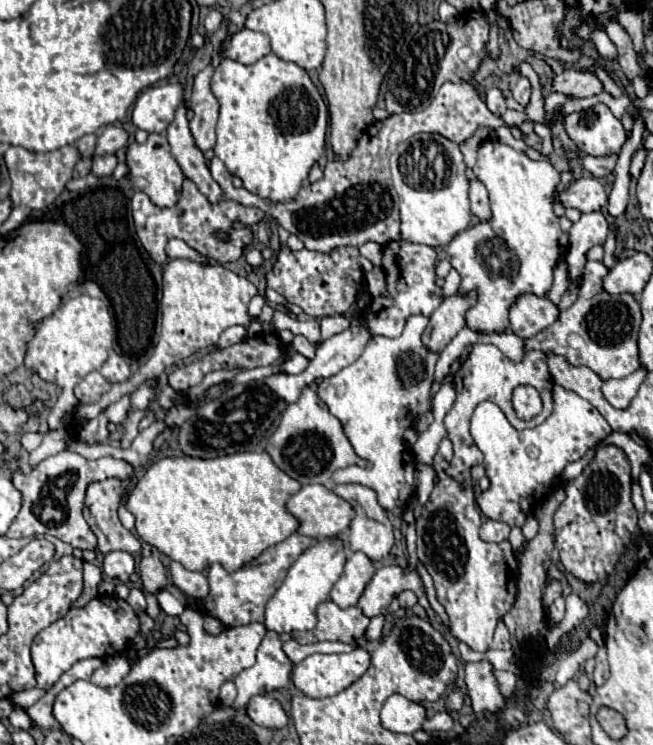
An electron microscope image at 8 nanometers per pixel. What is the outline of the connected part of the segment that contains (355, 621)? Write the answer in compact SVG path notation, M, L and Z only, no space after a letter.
M333 600L319 604L319 622L309 632L293 632L291 638L301 644L315 644L321 640L355 642L365 634L369 618L361 614L361 608L339 608Z

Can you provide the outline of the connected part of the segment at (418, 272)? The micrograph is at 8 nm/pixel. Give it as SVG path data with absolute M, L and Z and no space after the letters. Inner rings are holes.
M409 240L389 242L383 248L383 262L381 262L383 270L387 272L385 282L387 282L389 296L375 296L363 316L351 314L349 316L351 326L365 326L371 332L371 336L395 338L403 332L403 326L409 316L413 316L413 314L431 316L435 312L435 308L443 302L441 288L435 284L435 280L437 280L435 262L437 262L437 252L431 246L415 244Z

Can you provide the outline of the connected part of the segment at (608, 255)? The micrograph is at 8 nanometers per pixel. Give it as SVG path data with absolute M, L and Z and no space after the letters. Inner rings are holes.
M611 228L609 230L605 244L603 244L604 249L603 264L605 264L607 268L611 268L611 266L615 264L615 246L617 246L616 234L615 231Z

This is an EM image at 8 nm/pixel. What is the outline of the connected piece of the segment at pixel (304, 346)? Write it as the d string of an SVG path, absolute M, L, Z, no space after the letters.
M295 336L295 338L293 338L293 348L295 348L299 354L307 356L307 358L313 358L313 354L315 354L313 344L311 344L305 336Z

